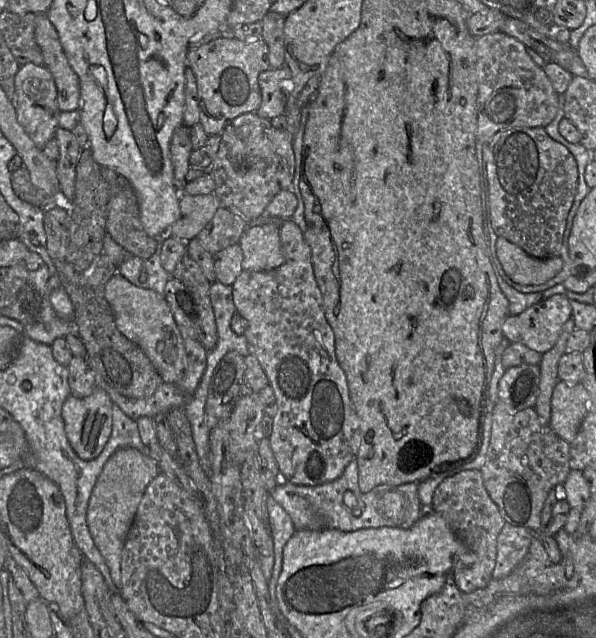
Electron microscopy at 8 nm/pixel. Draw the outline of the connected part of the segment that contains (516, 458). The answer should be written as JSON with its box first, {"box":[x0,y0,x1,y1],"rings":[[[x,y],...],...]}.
{"box":[479,402,571,563],"rings":[[[497,402],[492,410],[491,437],[485,462],[479,470],[484,486],[505,522],[526,528],[533,536],[537,536],[553,563],[560,562],[561,553],[553,536],[547,533],[547,527],[542,528],[541,513],[548,493],[555,487],[562,486],[571,471],[569,462],[570,444],[561,439],[549,424],[545,424],[534,408],[515,411],[504,403]]]}

